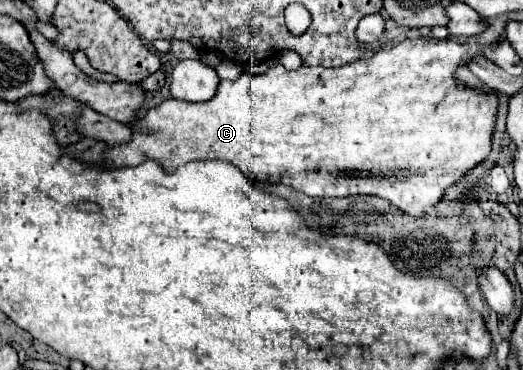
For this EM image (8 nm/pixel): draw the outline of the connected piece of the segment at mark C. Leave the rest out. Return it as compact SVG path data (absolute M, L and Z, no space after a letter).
M500 16L496 20L488 22L488 30L484 30L482 34L474 36L474 38L444 38L444 40L436 40L436 38L420 37L416 40L406 38L404 42L392 46L392 48L380 48L378 52L374 52L370 58L360 58L348 66L340 66L340 68L324 68L324 66L300 66L298 70L286 70L278 60L270 62L270 70L266 74L258 74L252 76L248 72L240 74L240 78L236 80L224 80L218 86L216 96L210 102L200 102L200 104L192 104L192 102L180 102L180 100L166 100L160 106L152 108L146 112L146 116L138 122L138 128L152 128L152 134L142 134L140 130L134 130L132 140L126 144L116 144L108 150L106 156L106 166L138 166L146 160L156 160L164 166L166 172L174 172L178 166L184 166L192 160L226 160L232 162L236 168L240 168L244 172L246 178L250 178L252 182L272 182L276 180L276 174L280 174L280 182L284 182L286 186L292 186L308 196L314 198L342 198L342 196L352 196L352 194L372 194L372 196L380 196L384 200L388 200L390 204L398 206L402 212L410 214L410 216L426 216L428 210L432 210L446 194L446 190L456 184L460 178L466 176L468 170L472 170L474 166L478 166L480 162L484 162L492 150L492 136L494 136L494 126L496 126L496 112L498 112L498 92L494 90L478 90L468 86L466 82L462 82L456 76L456 68L466 66L480 50L484 50L486 46L492 46L502 34L504 34L504 24L506 20Z

